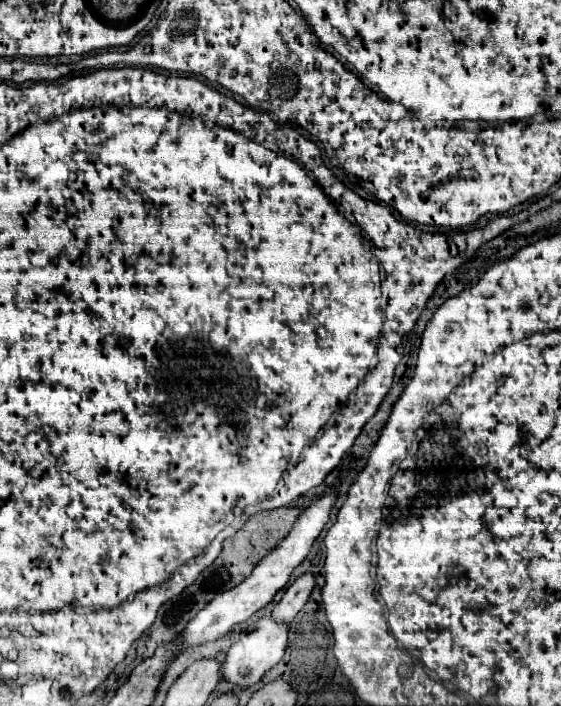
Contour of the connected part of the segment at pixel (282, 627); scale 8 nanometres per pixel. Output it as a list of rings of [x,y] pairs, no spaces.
[[[271,614],[261,616],[253,624],[253,628],[249,632],[241,634],[239,640],[229,648],[227,660],[225,660],[223,670],[221,670],[223,678],[233,682],[233,684],[239,684],[239,686],[257,684],[263,678],[263,674],[283,658],[285,648],[287,648],[287,634],[289,634],[289,624],[277,622]]]

